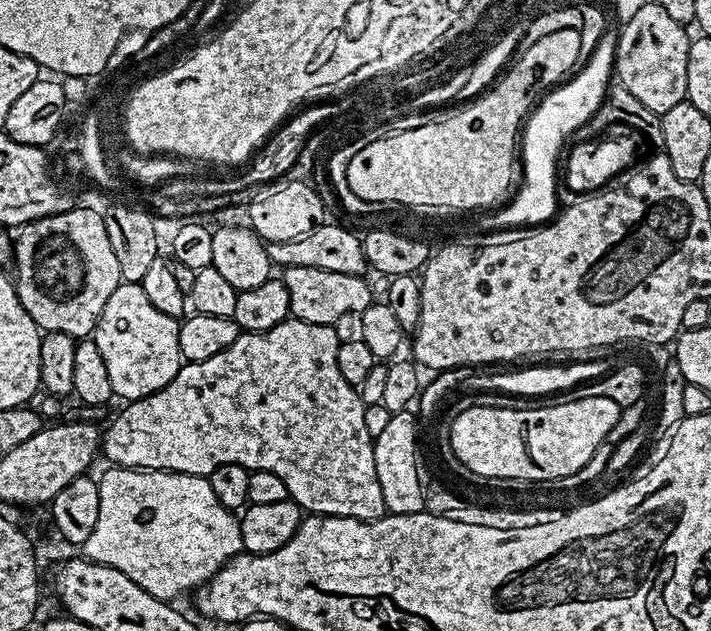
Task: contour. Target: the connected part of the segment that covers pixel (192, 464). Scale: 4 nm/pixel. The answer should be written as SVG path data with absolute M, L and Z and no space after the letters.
M287 318L276 326L270 326L264 332L241 331L240 337L229 348L222 350L222 354L214 354L214 358L206 358L206 362L190 364L181 363L178 374L165 388L150 394L141 400L130 400L123 405L124 409L107 421L108 429L102 432L102 456L109 461L109 465L117 468L139 468L149 472L181 472L191 476L208 476L218 466L237 464L247 468L249 472L270 470L270 474L278 474L282 482L286 482L289 497L300 505L305 513L318 516L345 516L359 520L376 520L385 515L386 509L382 502L382 486L378 486L378 470L374 470L374 437L370 430L366 430L364 410L366 405L360 400L359 391L342 378L338 371L338 346L341 333L336 333L333 325L314 325L310 322Z

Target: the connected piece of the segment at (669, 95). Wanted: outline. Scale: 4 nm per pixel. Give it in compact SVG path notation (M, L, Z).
M644 3L634 18L622 24L616 42L616 62L614 65L615 79L646 110L662 114L678 106L678 102L686 99L686 58L690 43L689 29L683 24L674 22L662 6Z

